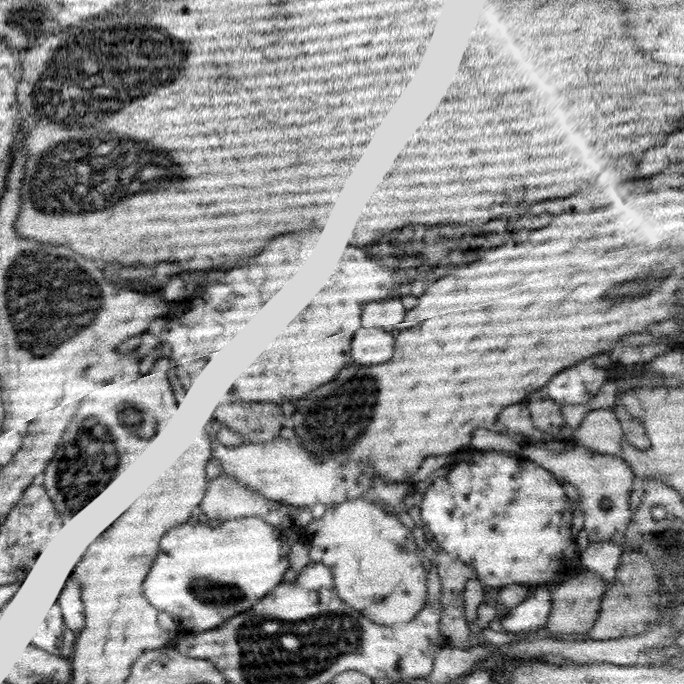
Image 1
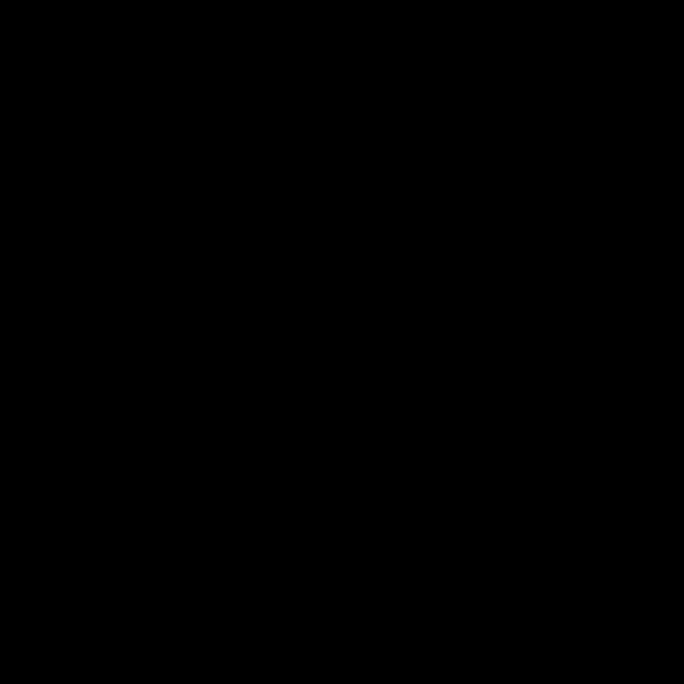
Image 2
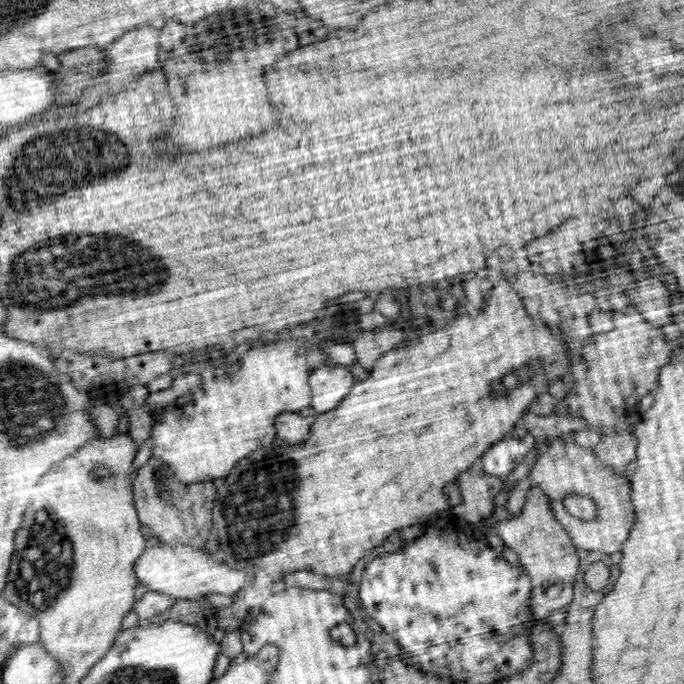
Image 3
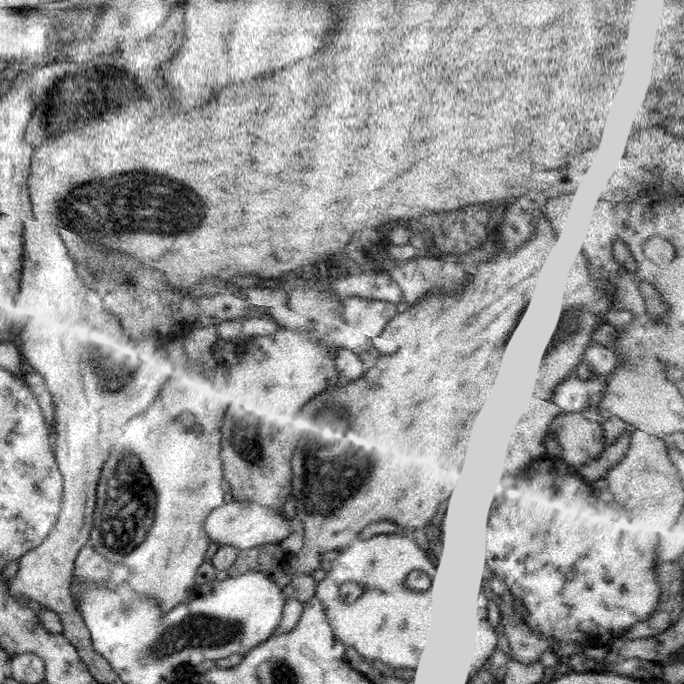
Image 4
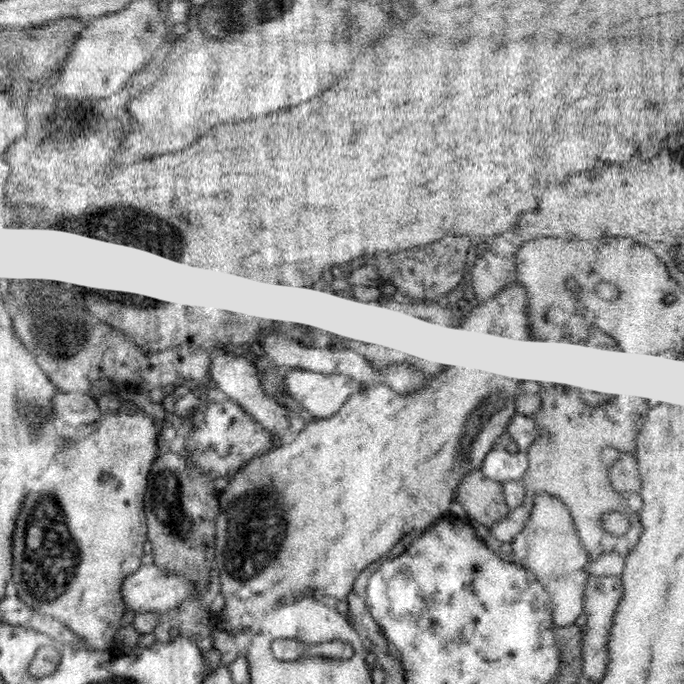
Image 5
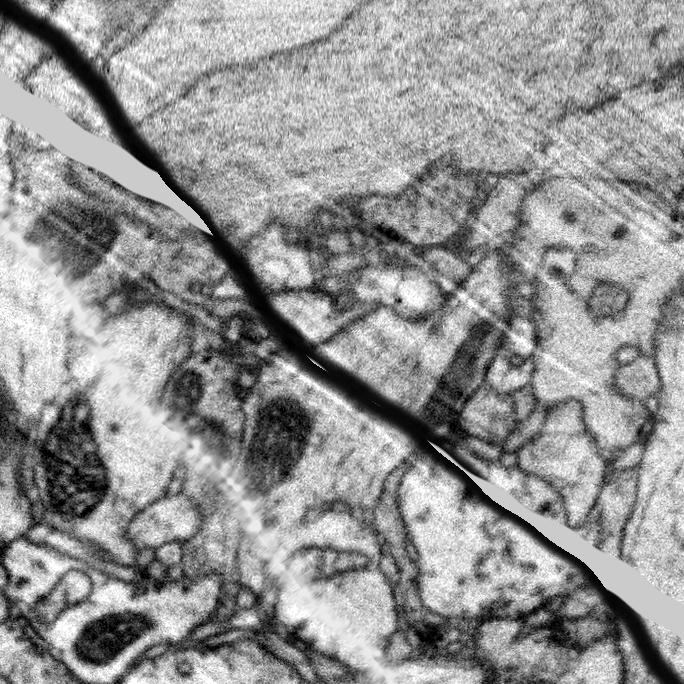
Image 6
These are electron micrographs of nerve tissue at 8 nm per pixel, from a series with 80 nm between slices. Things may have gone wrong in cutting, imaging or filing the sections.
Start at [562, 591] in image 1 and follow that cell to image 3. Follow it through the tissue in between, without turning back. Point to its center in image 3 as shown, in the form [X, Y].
[547, 647]

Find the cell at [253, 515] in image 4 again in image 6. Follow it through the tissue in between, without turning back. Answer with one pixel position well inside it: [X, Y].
[169, 520]

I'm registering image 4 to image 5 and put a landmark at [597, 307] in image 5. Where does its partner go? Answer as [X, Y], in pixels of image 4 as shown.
[649, 267]

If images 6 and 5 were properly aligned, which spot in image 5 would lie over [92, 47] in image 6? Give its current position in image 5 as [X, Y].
[104, 86]

